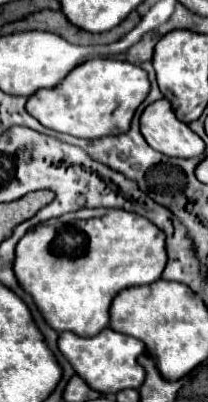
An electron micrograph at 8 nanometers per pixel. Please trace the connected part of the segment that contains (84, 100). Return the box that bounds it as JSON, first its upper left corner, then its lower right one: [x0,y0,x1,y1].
[27,58,149,140]

